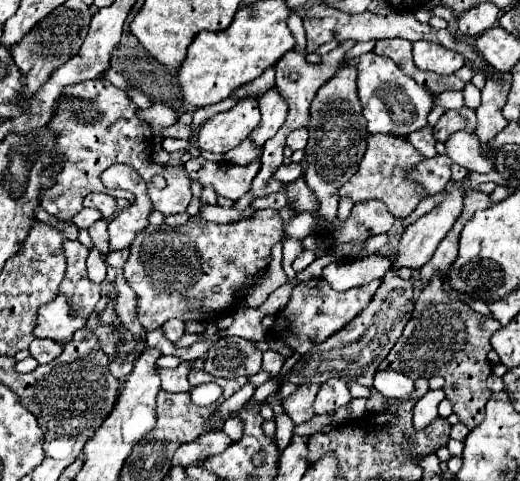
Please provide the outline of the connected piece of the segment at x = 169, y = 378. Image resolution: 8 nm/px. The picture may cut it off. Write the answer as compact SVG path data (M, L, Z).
M184 360L172 370L160 370L162 390L166 390L166 392L186 392L186 390L190 390L188 374L190 374L192 366L194 366L194 360Z

